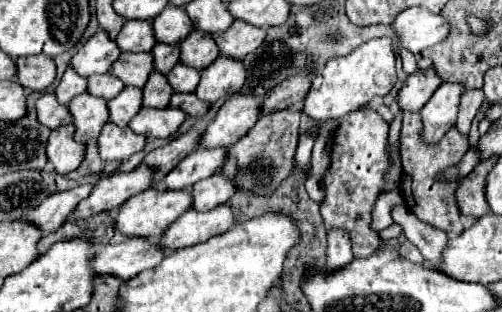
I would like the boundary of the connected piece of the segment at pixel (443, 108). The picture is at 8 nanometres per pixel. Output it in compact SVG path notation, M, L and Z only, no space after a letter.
M442 83L434 95L428 99L424 109L420 109L422 117L422 141L428 145L438 143L444 133L454 127L456 115L458 115L458 103L460 95L466 89L462 85L452 85L452 83Z

